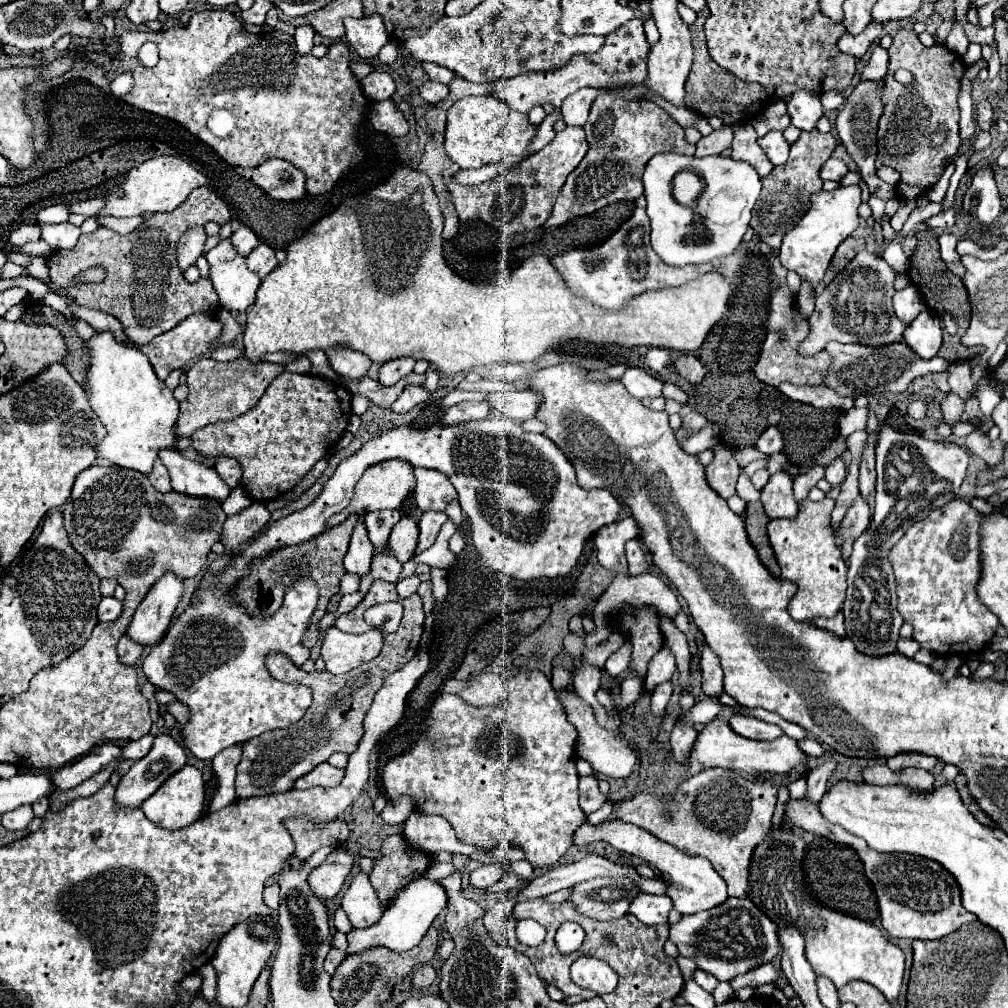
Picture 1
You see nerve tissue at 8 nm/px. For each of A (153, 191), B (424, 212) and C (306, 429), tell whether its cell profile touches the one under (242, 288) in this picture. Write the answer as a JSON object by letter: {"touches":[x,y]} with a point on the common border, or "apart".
{"A":"apart","B":{"touches":[255,295]},"C":"apart"}

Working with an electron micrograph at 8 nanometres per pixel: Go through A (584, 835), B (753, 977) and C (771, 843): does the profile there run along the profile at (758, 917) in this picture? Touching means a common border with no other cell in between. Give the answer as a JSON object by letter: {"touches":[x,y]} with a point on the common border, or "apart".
{"A":{"touches":[707,909]},"B":{"touches":[748,971]},"C":{"touches":[762,911]}}

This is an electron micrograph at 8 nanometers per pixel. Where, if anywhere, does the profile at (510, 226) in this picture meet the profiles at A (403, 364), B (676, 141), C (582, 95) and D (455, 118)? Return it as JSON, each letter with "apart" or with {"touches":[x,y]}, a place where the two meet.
{"A":"apart","B":{"touches":[568,174]},"C":{"touches":[574,126]},"D":{"touches":[519,163]}}

